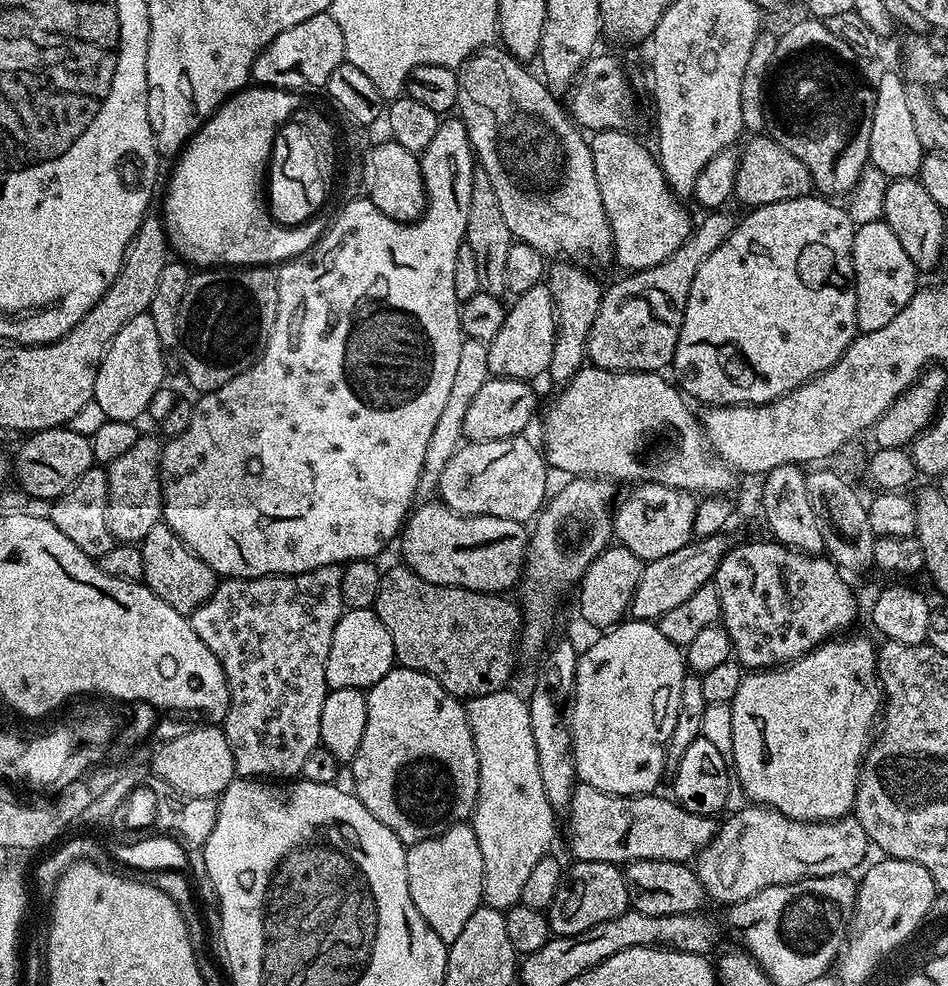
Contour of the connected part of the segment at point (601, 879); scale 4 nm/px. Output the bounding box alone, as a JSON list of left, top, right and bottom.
[546,860,630,936]

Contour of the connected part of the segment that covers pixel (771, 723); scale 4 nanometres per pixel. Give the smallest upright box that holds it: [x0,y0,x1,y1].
[730,635,882,820]

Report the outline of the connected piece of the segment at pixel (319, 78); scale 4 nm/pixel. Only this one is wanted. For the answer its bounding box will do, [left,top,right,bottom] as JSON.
[252,11,345,90]

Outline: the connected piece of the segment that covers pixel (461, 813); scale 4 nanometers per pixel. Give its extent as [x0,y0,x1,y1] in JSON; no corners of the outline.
[350,666,478,846]

